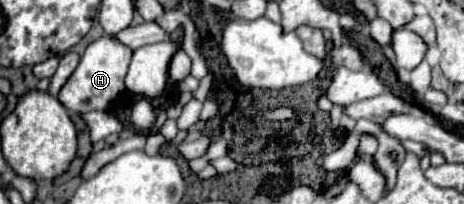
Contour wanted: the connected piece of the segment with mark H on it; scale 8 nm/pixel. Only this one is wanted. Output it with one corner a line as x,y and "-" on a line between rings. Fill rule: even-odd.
102,35
98,41
90,43
66,85
58,93
58,101
74,113
86,111
106,111
124,91
124,77
128,73
128,65
132,59
132,51
126,49
120,41
114,41
108,35

